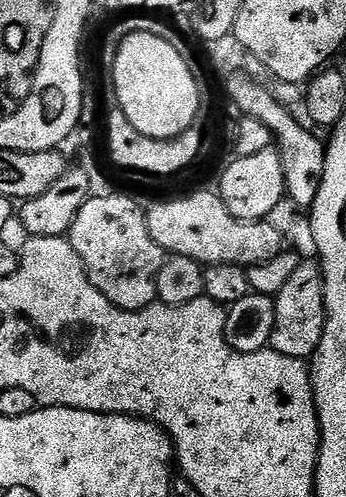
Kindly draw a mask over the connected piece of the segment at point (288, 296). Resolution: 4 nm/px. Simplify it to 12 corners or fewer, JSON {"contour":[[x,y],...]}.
{"contour":[[304,258],[275,300],[270,350],[310,360],[327,310],[323,269]]}

